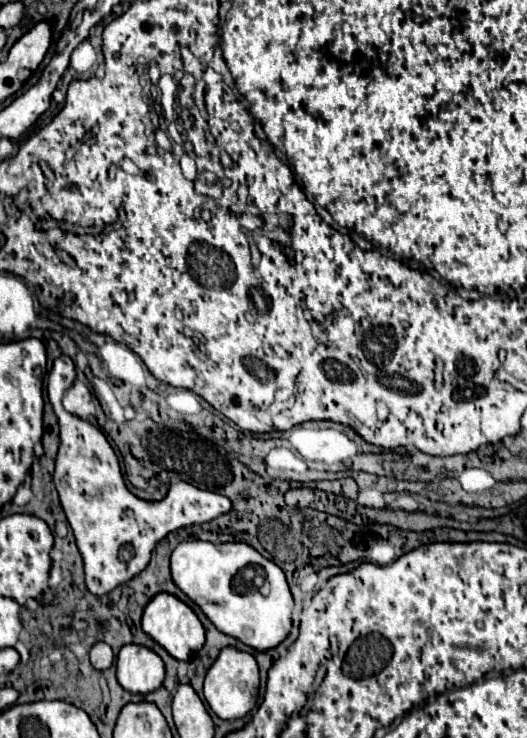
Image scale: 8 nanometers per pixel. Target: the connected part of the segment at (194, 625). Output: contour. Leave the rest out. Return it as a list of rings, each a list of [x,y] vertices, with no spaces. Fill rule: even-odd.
[[[160,592],[148,602],[148,606],[144,608],[144,616],[142,616],[142,630],[150,638],[154,638],[160,646],[164,646],[168,650],[168,654],[174,656],[176,660],[190,660],[204,646],[202,622],[198,620],[198,616],[194,614],[194,610],[188,604],[184,604],[180,598],[168,594],[168,592]]]

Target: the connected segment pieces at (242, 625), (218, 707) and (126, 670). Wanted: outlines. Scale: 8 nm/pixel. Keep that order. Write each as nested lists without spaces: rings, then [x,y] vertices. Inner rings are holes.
[[[204,540],[180,542],[172,552],[172,578],[182,588],[182,592],[202,608],[202,612],[214,622],[214,626],[220,632],[240,638],[244,644],[252,648],[258,650],[274,648],[286,638],[288,630],[292,628],[294,602],[288,590],[286,576],[276,564],[272,564],[272,560],[260,556],[260,552],[256,552],[250,544],[244,542],[212,544]]]
[[[226,646],[220,650],[218,658],[214,660],[214,664],[210,666],[210,670],[206,672],[206,680],[204,680],[204,696],[206,702],[210,704],[210,708],[224,720],[234,720],[234,718],[242,718],[244,714],[248,714],[254,704],[256,704],[256,692],[260,686],[260,676],[258,676],[258,662],[250,652],[244,650],[236,650],[234,646]]]
[[[126,644],[118,652],[116,670],[118,682],[134,694],[148,694],[160,688],[164,680],[162,658],[154,650],[140,644]]]

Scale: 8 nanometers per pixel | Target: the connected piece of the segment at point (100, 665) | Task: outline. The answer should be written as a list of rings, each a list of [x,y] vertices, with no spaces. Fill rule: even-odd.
[[[96,642],[90,650],[90,662],[96,670],[104,670],[104,668],[110,668],[112,662],[114,662],[114,654],[112,654],[112,648],[104,642]]]

